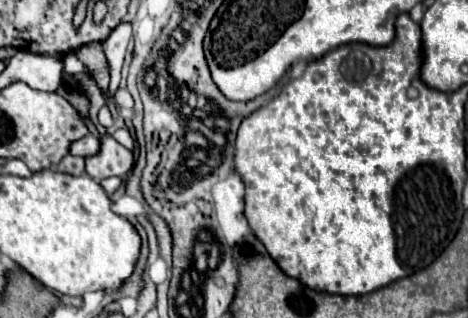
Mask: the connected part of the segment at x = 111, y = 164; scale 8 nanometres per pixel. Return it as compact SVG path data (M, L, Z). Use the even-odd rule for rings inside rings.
M104 136L100 154L86 158L86 174L96 182L102 182L110 176L126 178L134 166L134 156L122 144L118 144L112 136Z

